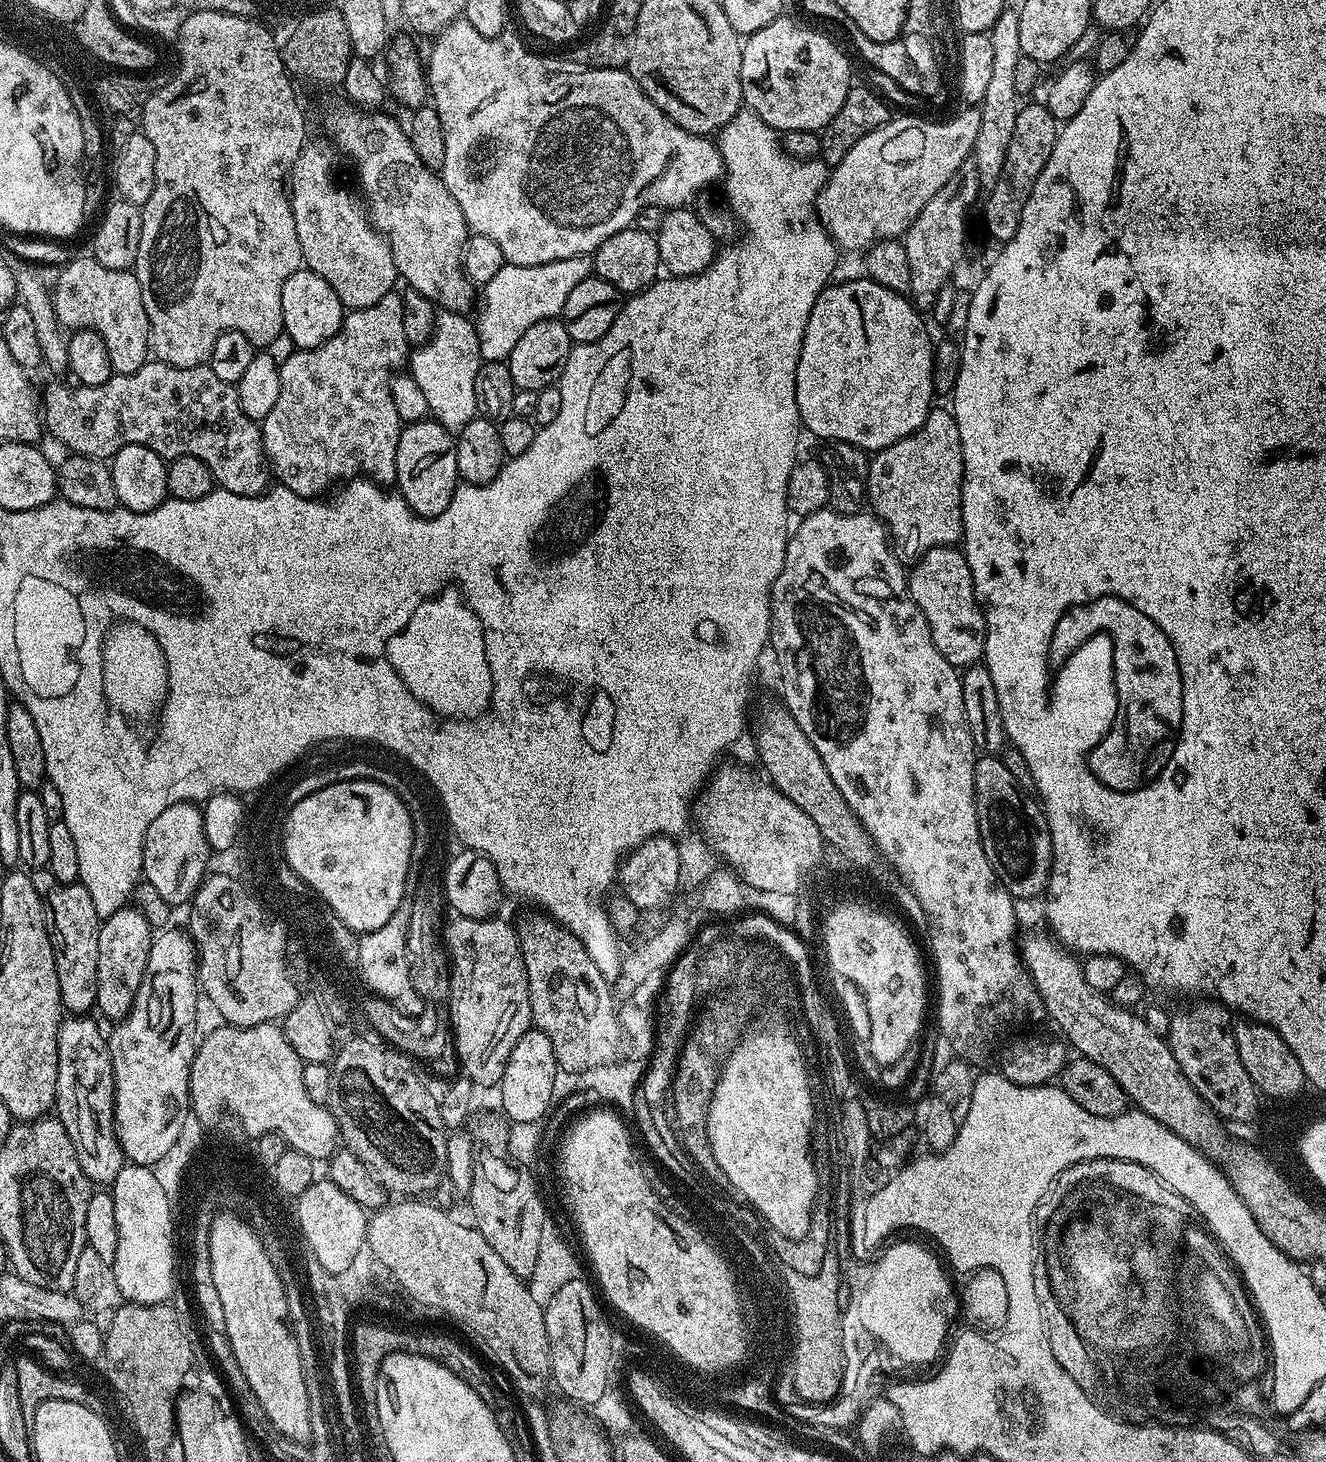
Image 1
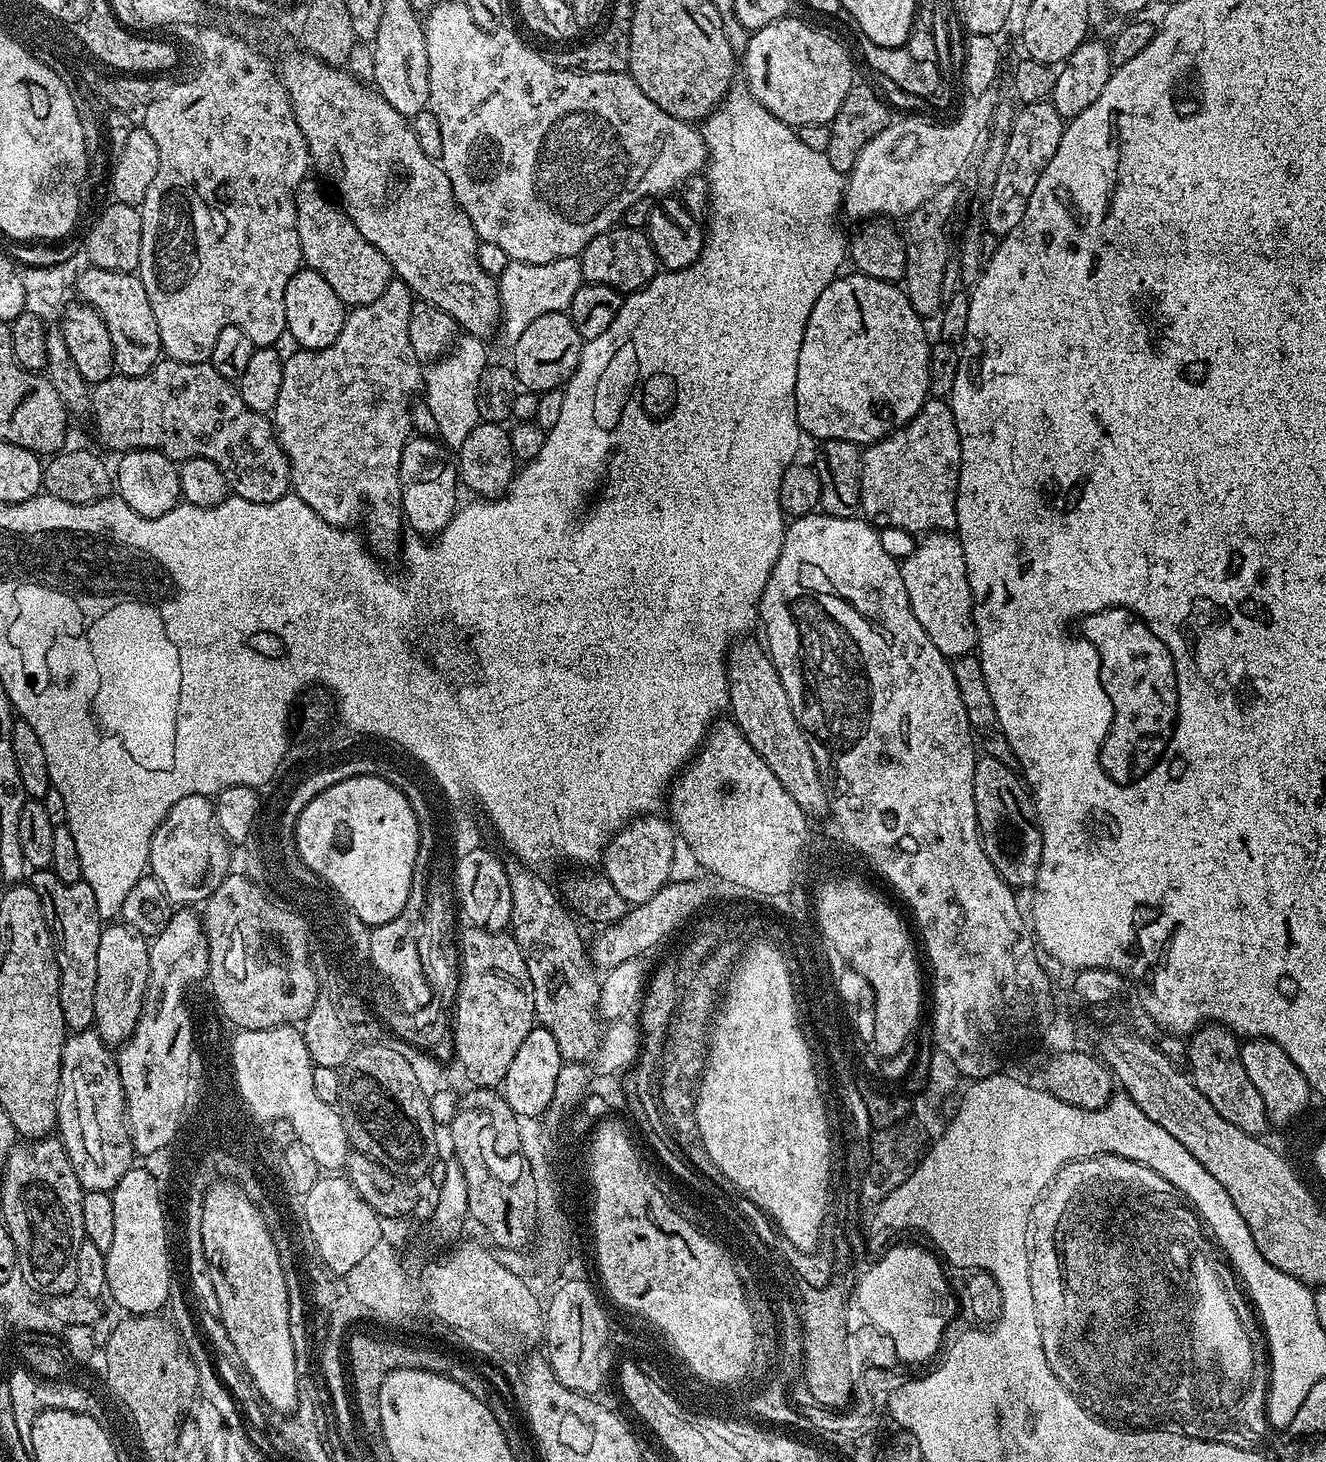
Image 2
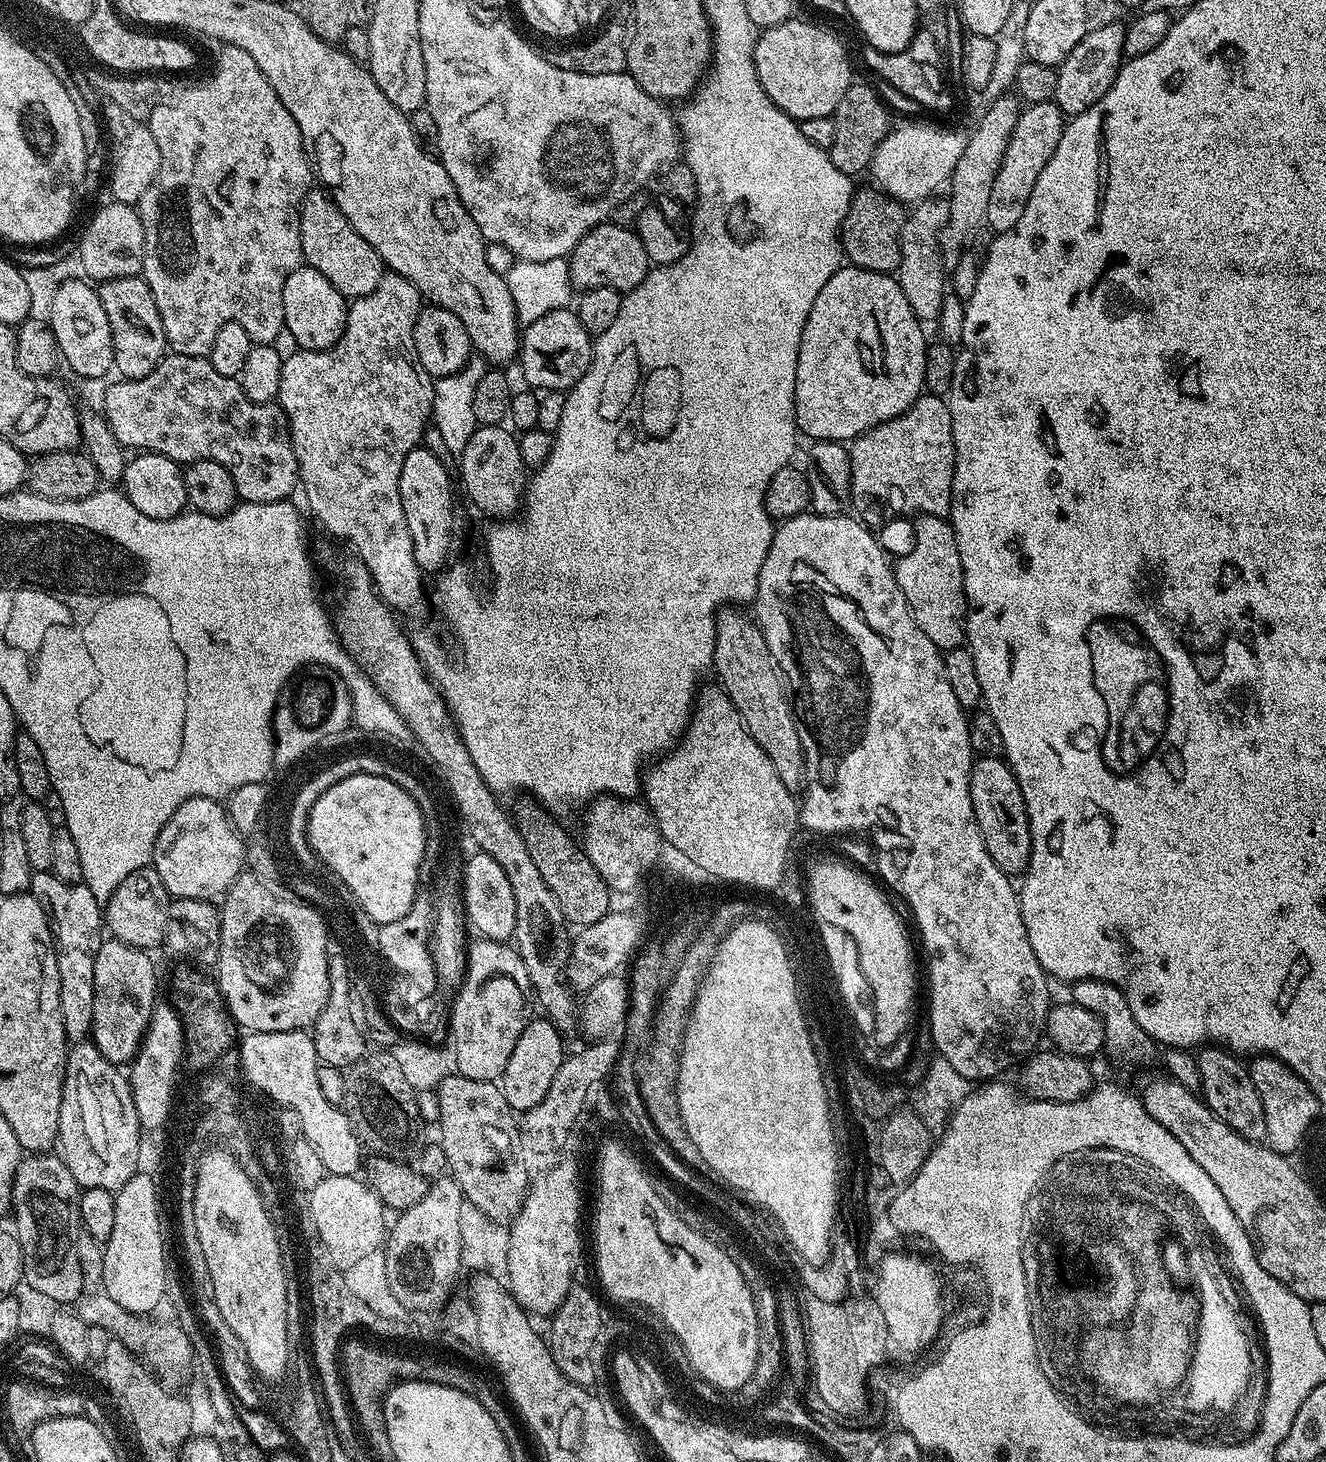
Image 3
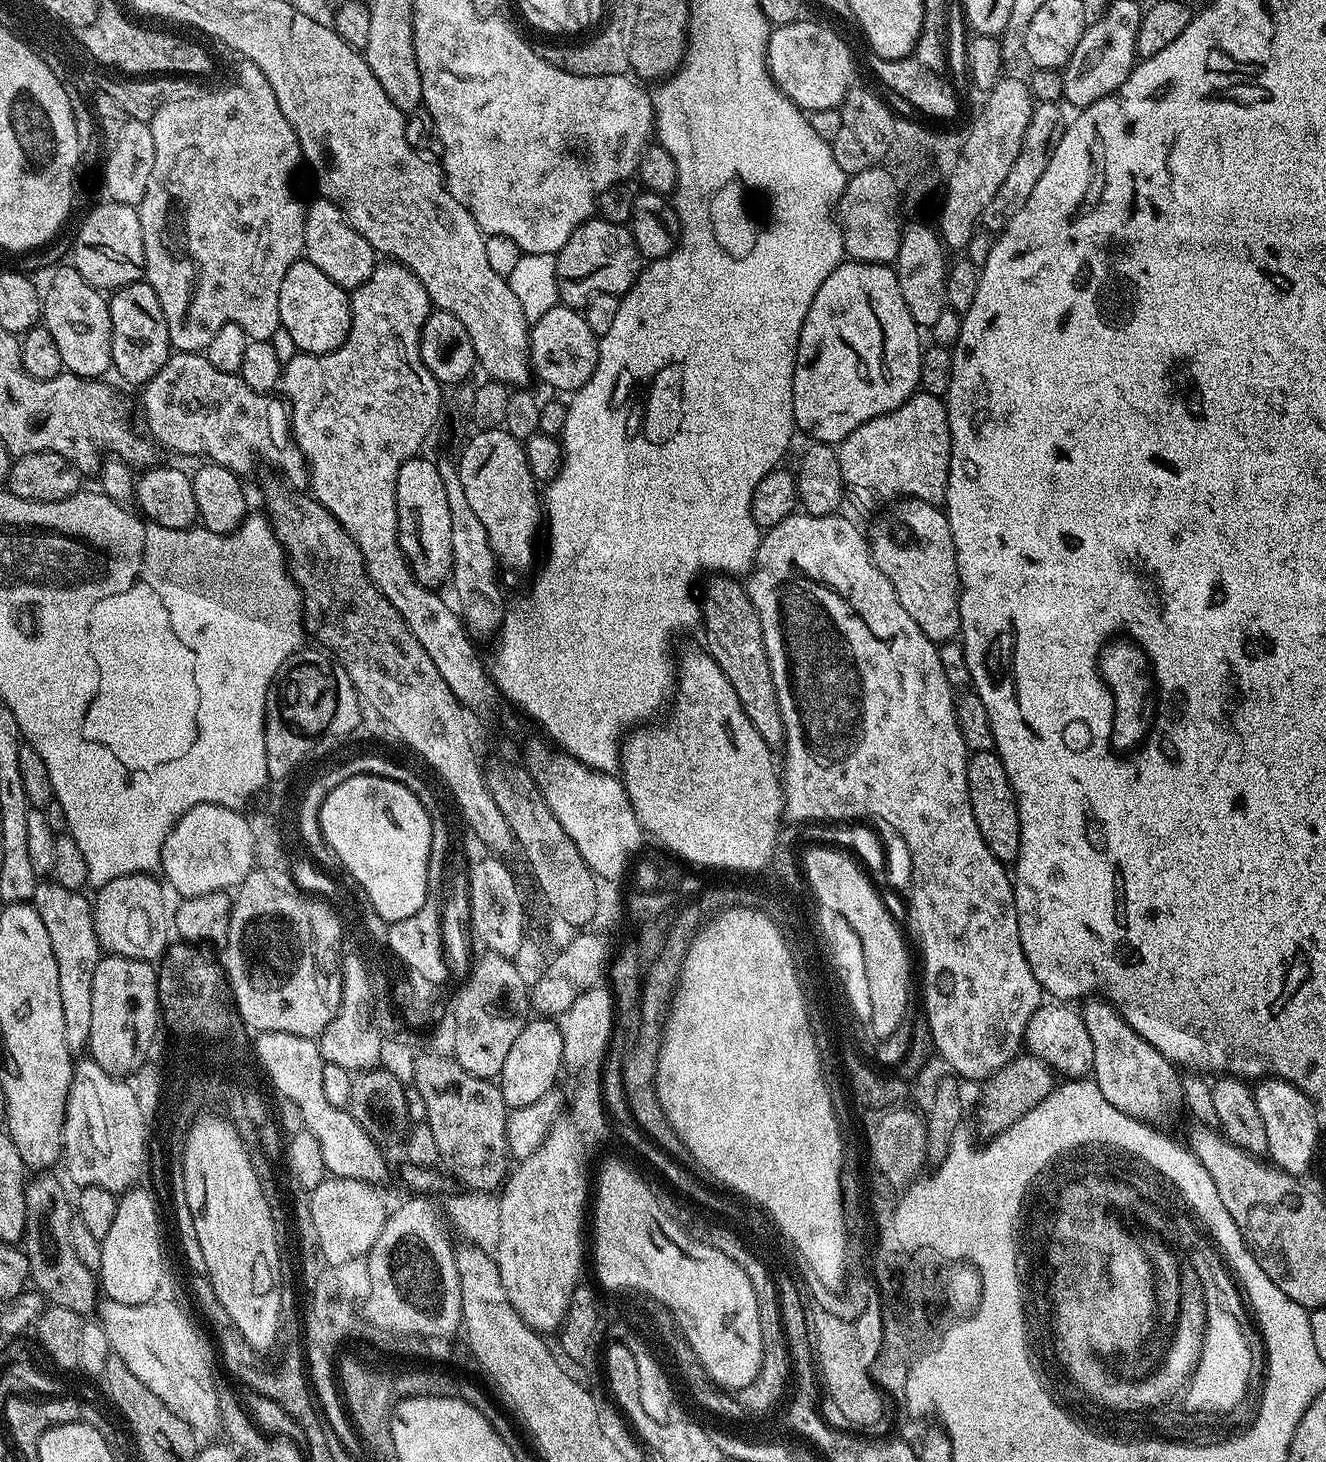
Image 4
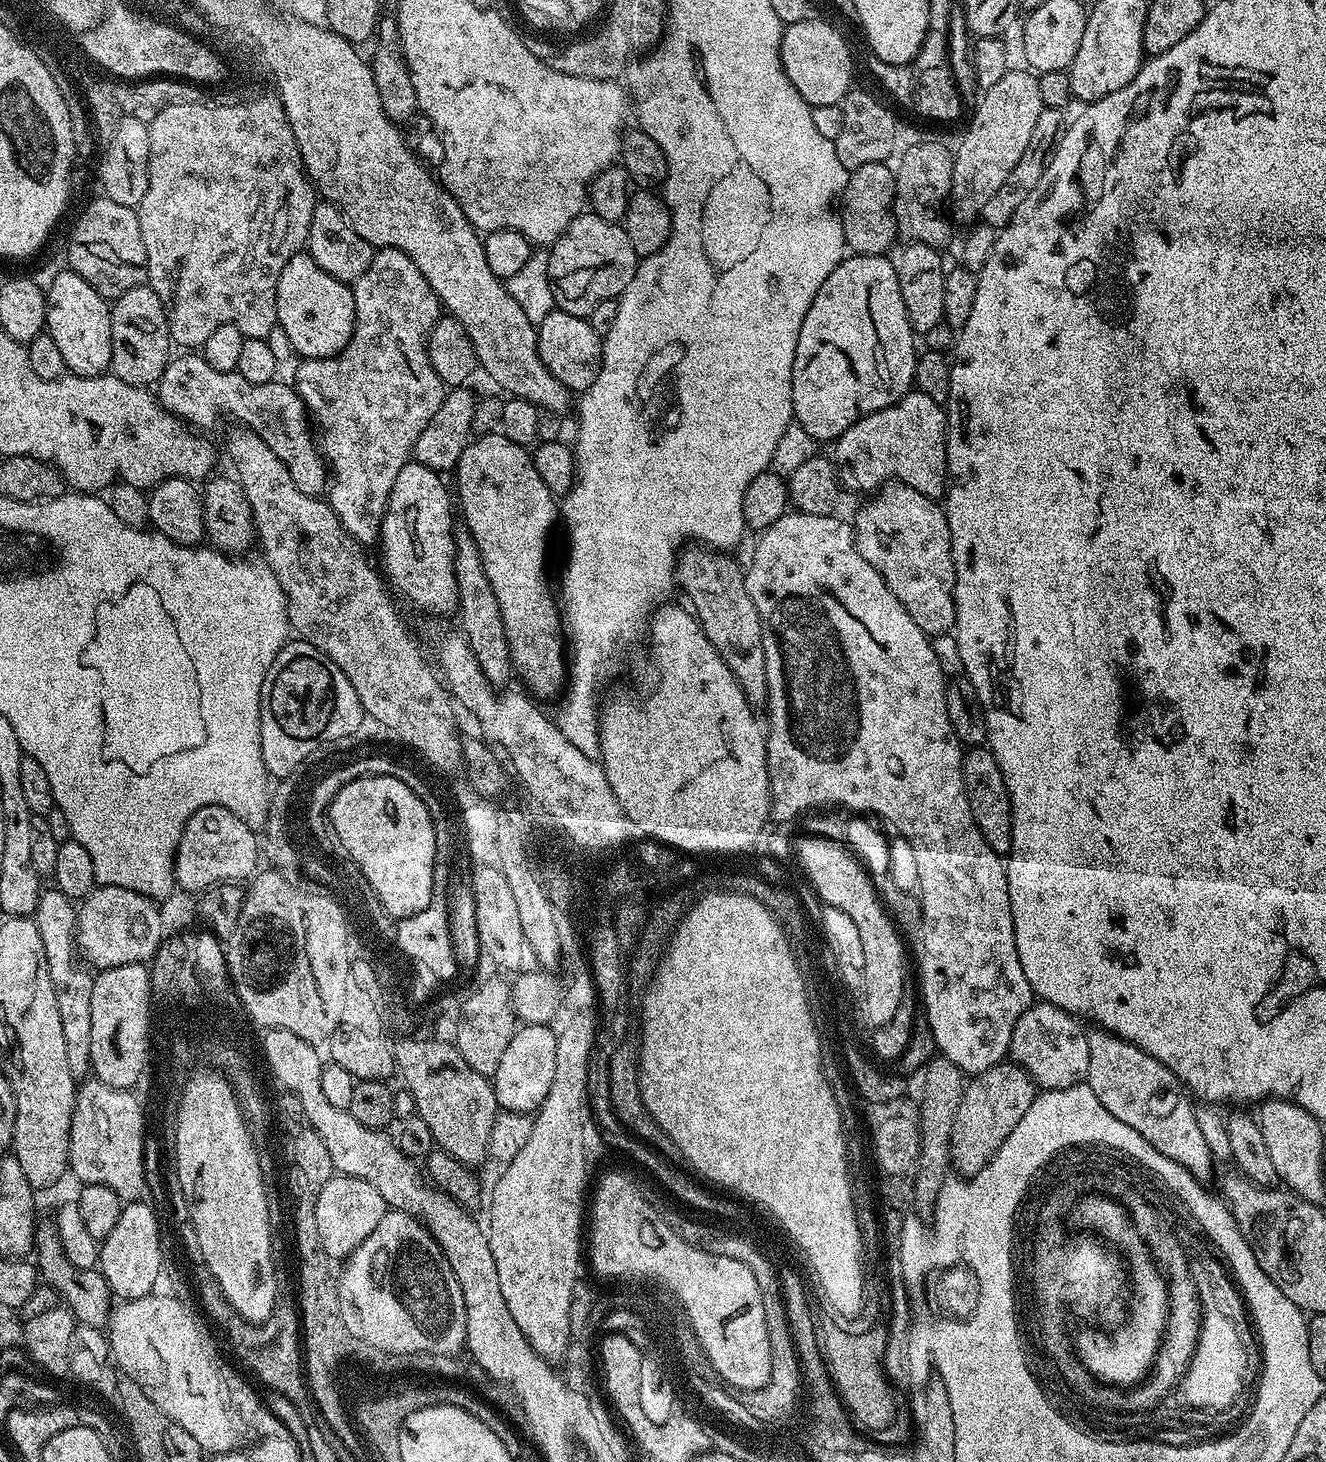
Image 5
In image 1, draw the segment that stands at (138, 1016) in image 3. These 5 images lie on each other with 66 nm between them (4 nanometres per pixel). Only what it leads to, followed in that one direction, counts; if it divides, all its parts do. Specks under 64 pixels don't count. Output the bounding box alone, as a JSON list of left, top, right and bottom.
[96,906,142,1022]

